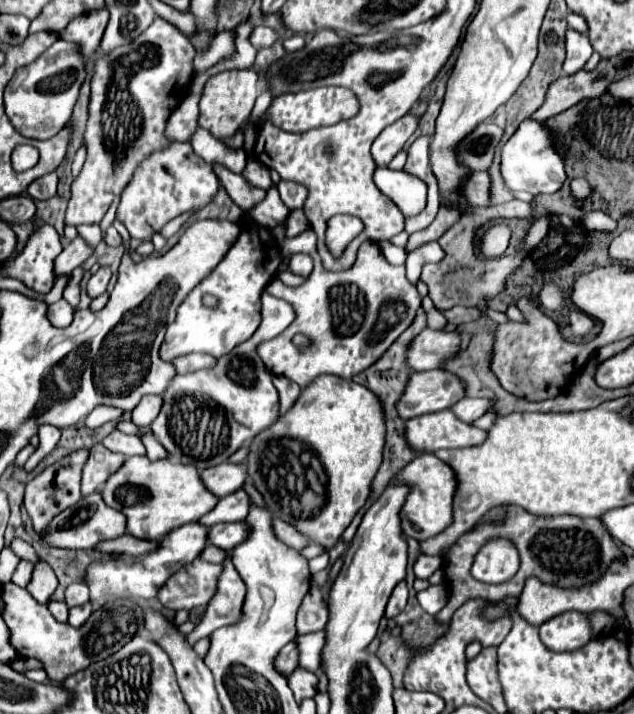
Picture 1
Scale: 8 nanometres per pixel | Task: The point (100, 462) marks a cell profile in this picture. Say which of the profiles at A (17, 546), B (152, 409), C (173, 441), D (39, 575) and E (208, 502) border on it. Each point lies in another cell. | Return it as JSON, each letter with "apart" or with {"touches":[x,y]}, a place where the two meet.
{"A":"apart","B":"apart","C":"apart","D":"apart","E":{"touches":[114,473]}}

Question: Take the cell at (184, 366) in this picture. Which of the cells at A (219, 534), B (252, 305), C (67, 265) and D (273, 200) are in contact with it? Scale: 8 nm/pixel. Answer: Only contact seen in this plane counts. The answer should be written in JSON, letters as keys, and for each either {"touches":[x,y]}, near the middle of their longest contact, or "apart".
{"A":"apart","B":{"touches":[195,352]},"C":"apart","D":"apart"}

